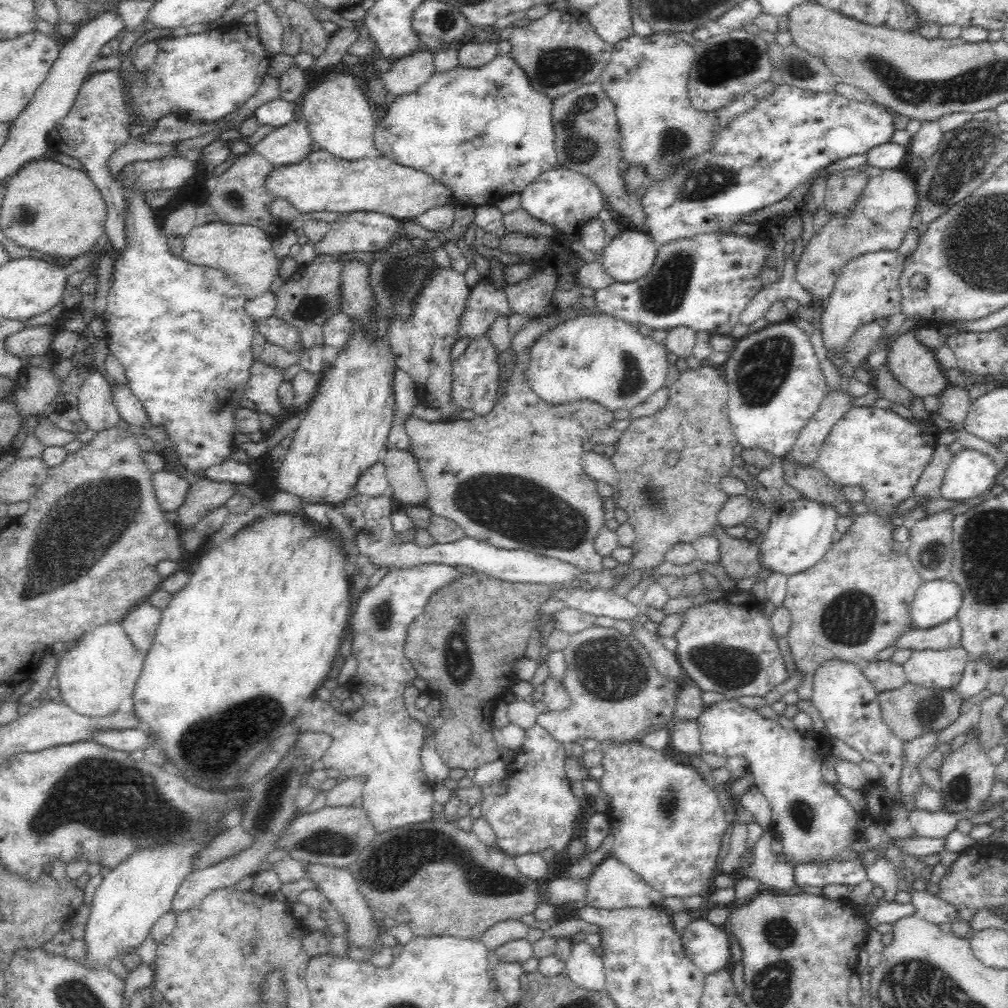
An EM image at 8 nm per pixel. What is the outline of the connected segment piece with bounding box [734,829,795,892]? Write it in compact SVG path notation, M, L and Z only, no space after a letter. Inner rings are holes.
M771 829L765 830L754 846L747 846L746 856L734 874L736 878L756 880L761 889L781 892L795 886L794 866L776 859L770 846L771 835ZM748 857L753 859L745 862Z

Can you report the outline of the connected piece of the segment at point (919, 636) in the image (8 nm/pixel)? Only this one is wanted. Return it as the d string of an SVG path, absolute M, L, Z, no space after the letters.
M955 617L933 628L910 629L893 645L899 649L934 650L954 649L961 647L962 630Z

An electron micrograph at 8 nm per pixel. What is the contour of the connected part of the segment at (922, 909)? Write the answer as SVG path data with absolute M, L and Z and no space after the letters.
M909 889L910 903L916 909L915 914L927 920L928 922L938 924L950 924L959 921L956 907L942 901L936 895L928 893L928 891L918 891Z

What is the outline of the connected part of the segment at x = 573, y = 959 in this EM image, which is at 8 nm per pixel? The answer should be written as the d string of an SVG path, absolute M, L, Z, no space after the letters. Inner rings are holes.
M585 941L573 942L565 972L576 985L586 990L602 990L606 975L599 950Z

